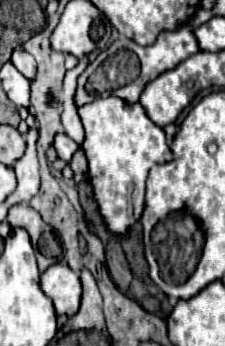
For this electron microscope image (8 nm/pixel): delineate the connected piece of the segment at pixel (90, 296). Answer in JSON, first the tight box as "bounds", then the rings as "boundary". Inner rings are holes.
{"bounds":[69,270,105,330],"boundary":[[[81,270],[81,284],[83,284],[83,298],[81,298],[81,310],[69,318],[71,330],[93,330],[97,326],[105,326],[103,312],[101,312],[101,294],[97,288],[95,278],[89,270]]]}

